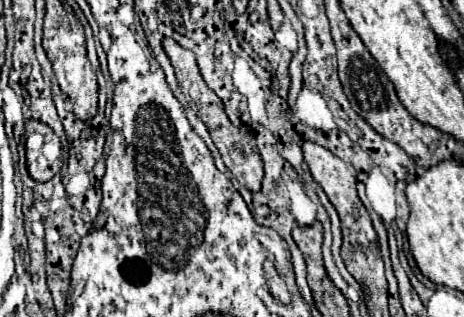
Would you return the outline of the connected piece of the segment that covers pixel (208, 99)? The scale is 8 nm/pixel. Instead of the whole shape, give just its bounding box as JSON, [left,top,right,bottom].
[162,38,264,192]

